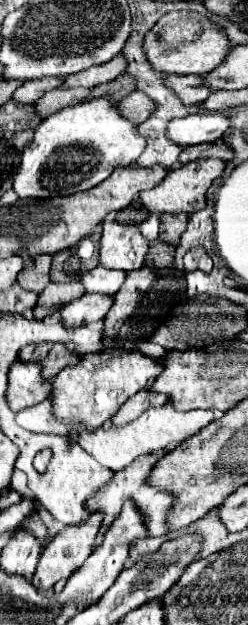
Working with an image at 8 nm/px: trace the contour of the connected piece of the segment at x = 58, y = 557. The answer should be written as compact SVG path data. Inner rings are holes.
M94 511L84 523L80 523L76 527L66 527L64 531L60 531L54 537L54 541L50 545L44 547L42 557L38 561L38 567L36 567L36 573L34 573L34 579L32 579L34 587L38 587L38 591L48 591L50 587L54 587L56 581L68 579L92 555L92 545L96 541L98 531L100 531L102 519L104 519L104 513L102 511Z

